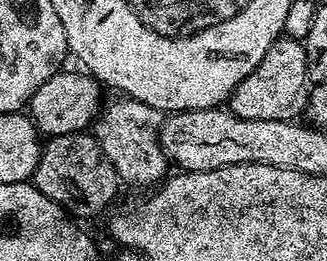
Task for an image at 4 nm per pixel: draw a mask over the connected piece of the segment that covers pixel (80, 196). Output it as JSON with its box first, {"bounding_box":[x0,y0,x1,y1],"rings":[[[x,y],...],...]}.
{"bounding_box":[32,131,120,219],"rings":[[[86,131],[49,138],[43,144],[32,184],[78,219],[96,216],[120,188],[118,173],[108,163],[108,155],[104,155],[97,139]]]}

